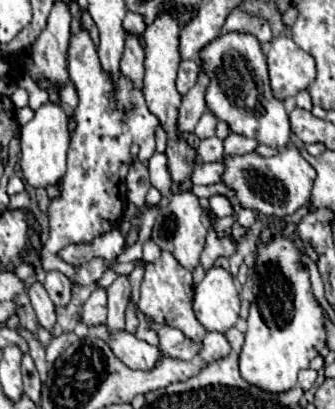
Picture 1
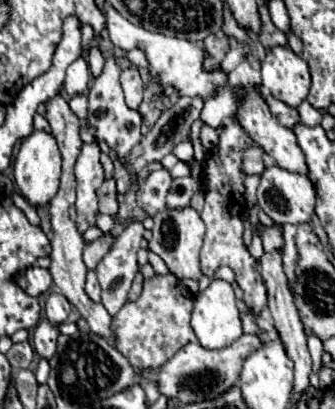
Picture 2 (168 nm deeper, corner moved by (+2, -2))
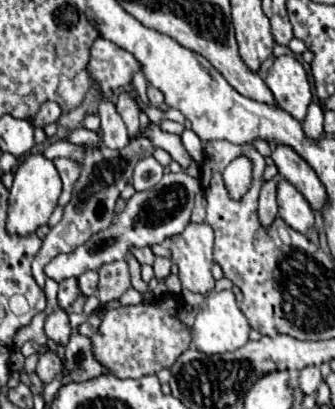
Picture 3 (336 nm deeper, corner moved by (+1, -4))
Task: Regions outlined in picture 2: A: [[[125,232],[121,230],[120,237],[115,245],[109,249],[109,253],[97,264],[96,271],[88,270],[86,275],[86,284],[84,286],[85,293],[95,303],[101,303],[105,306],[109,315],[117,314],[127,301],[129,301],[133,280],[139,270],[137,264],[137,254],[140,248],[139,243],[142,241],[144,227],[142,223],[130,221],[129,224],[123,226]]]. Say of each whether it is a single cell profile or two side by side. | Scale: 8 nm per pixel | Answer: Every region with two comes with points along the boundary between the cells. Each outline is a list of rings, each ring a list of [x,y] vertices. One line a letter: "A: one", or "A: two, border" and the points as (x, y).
A: two, border (96, 271), (95, 275), (97, 284), (100, 287), (101, 302)

